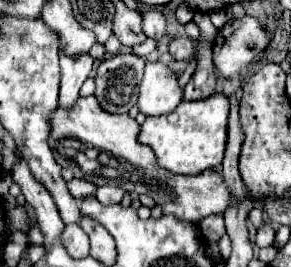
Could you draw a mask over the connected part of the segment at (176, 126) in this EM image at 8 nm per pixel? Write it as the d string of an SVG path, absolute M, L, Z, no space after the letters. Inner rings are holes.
M214 94L212 98L200 102L182 102L170 114L146 118L146 122L140 126L138 142L154 150L156 160L162 168L174 174L200 174L222 164L228 110L230 102L224 94Z

